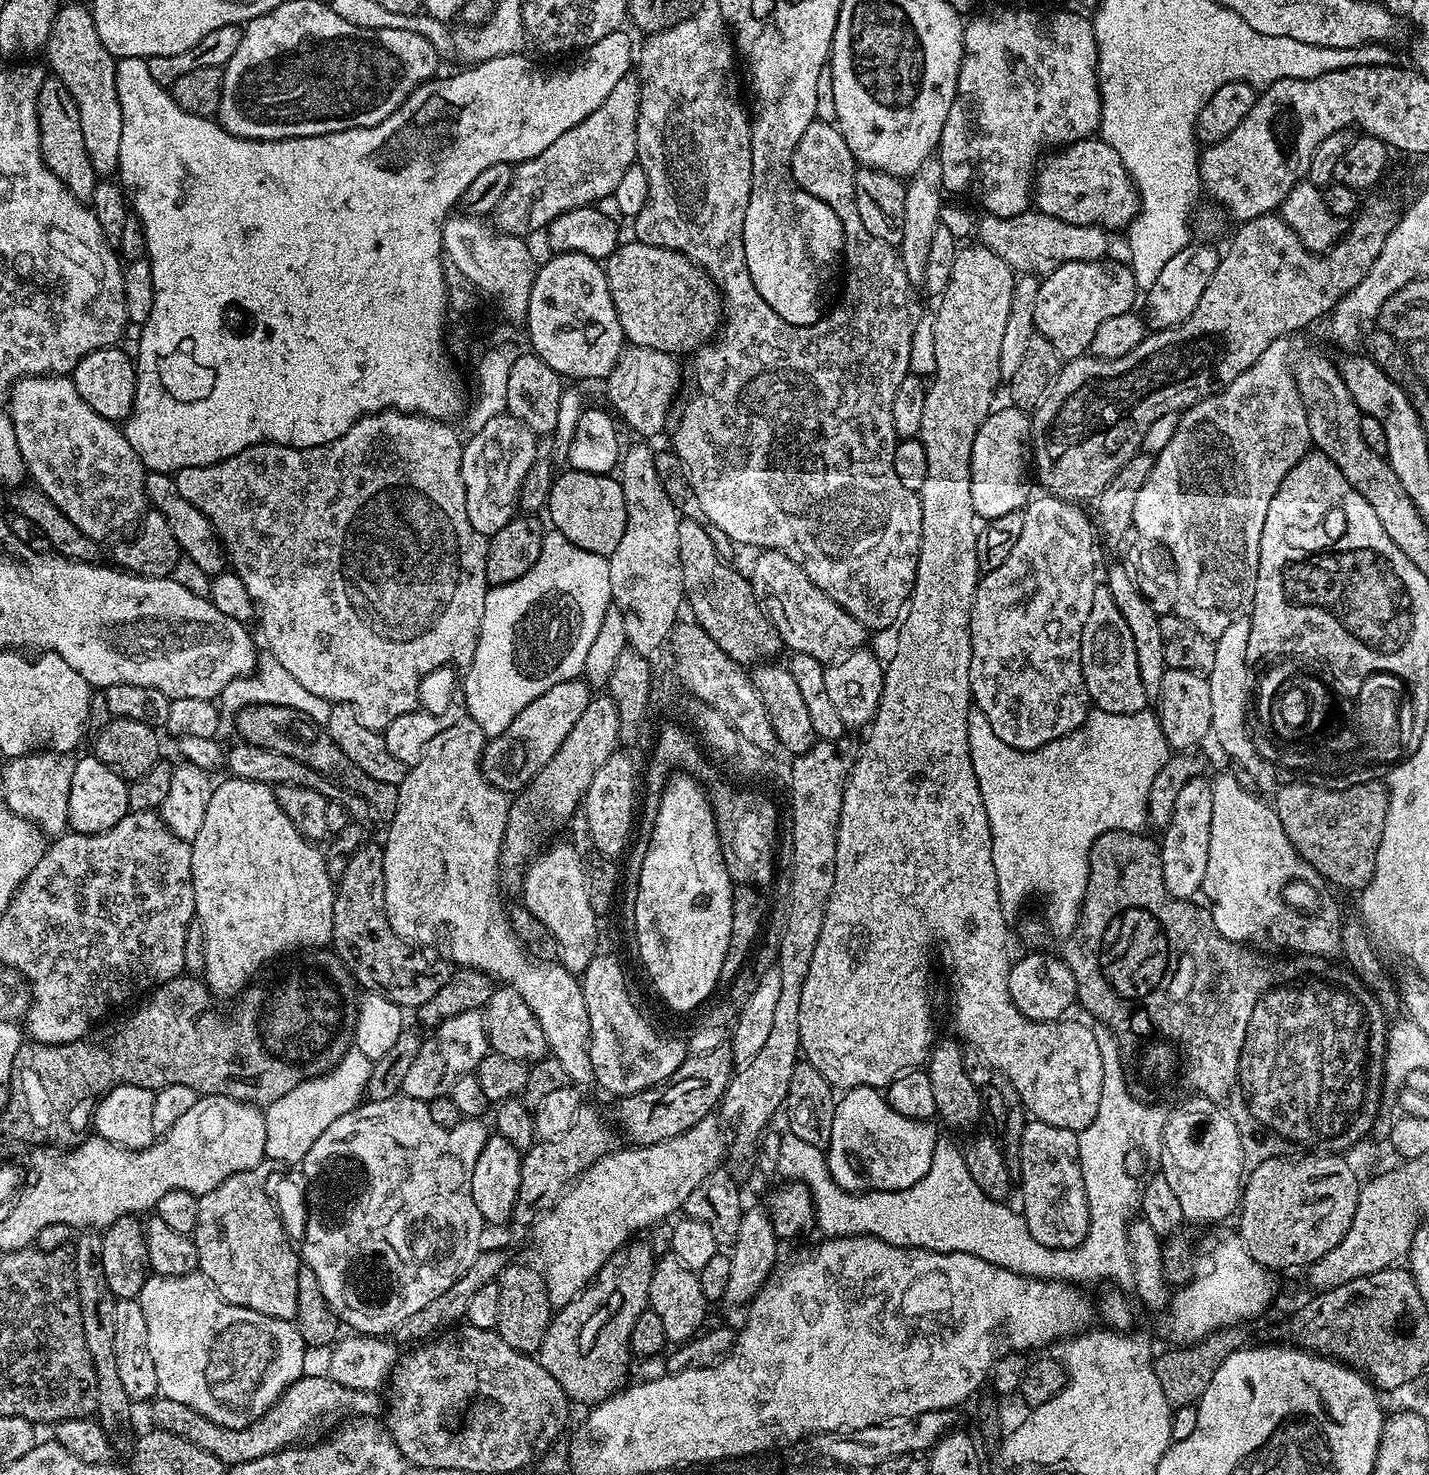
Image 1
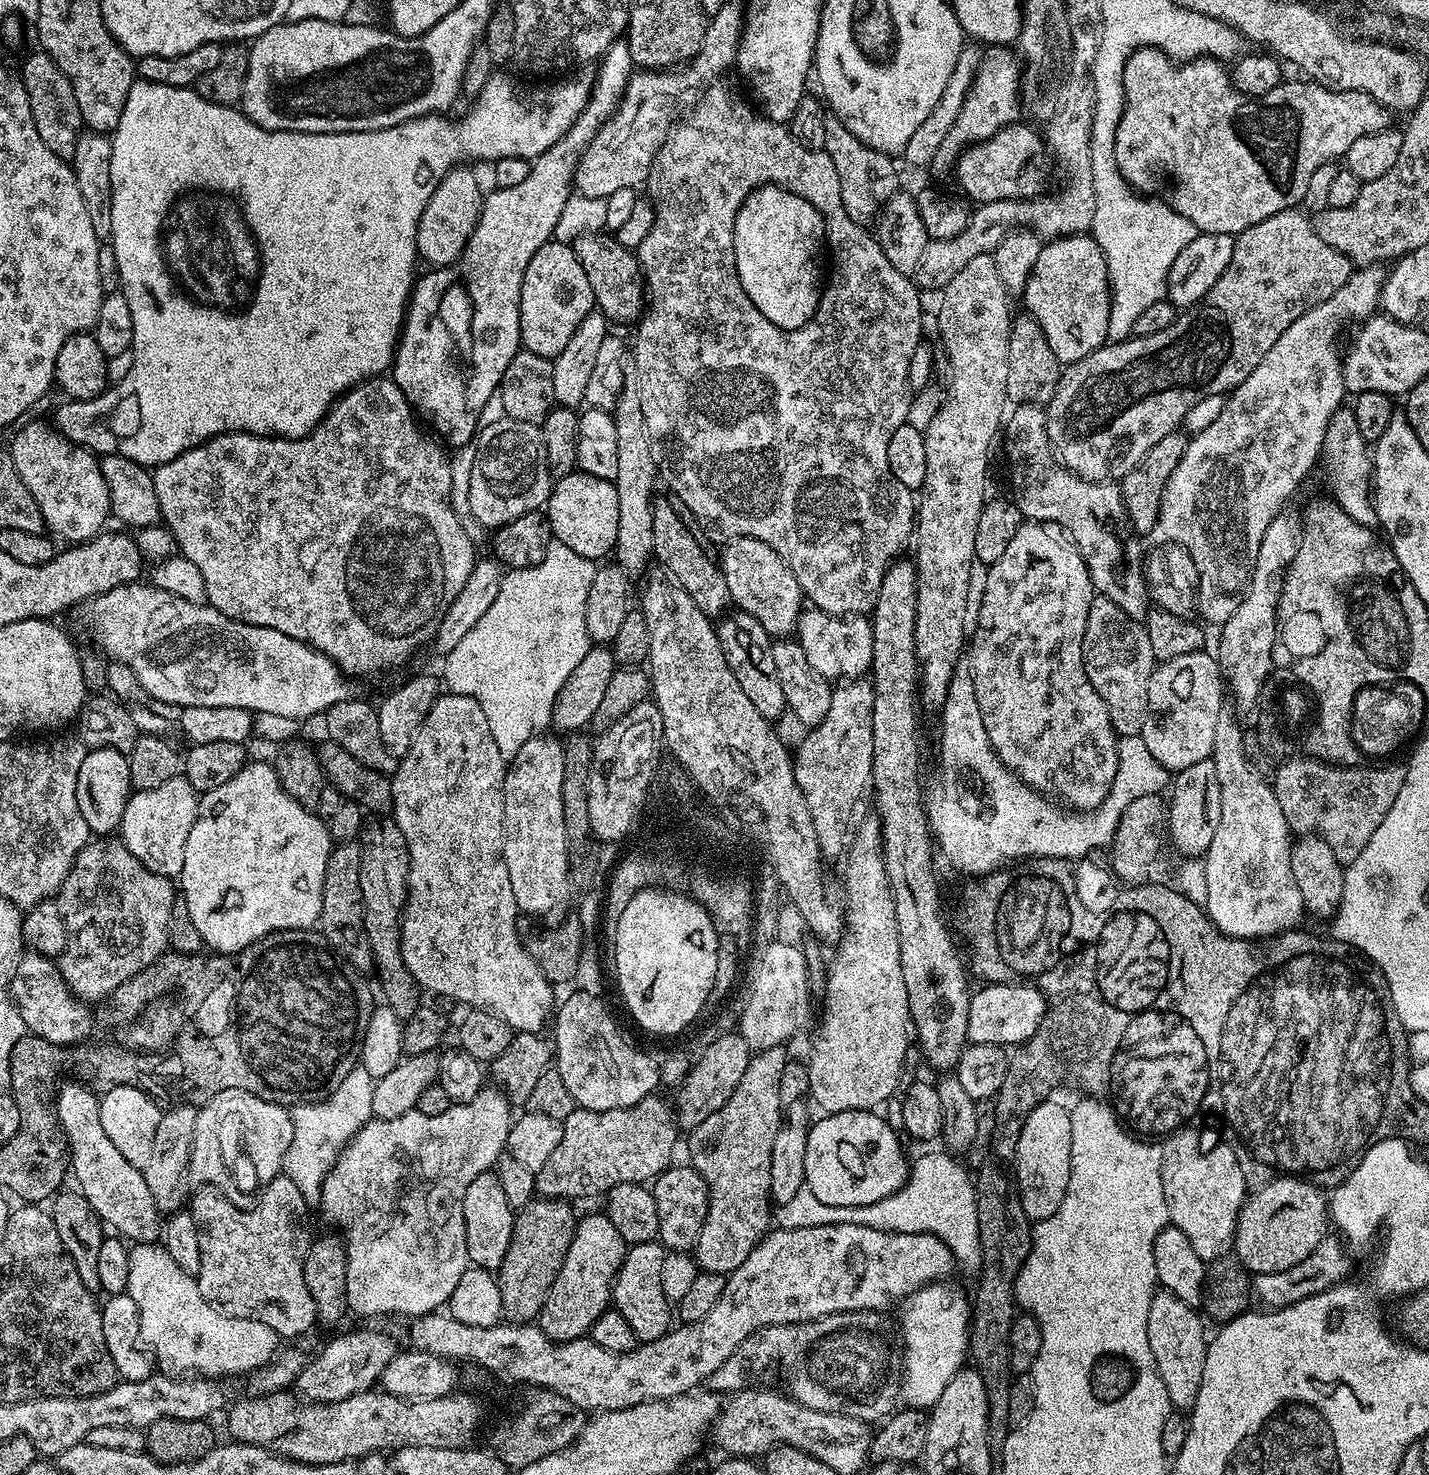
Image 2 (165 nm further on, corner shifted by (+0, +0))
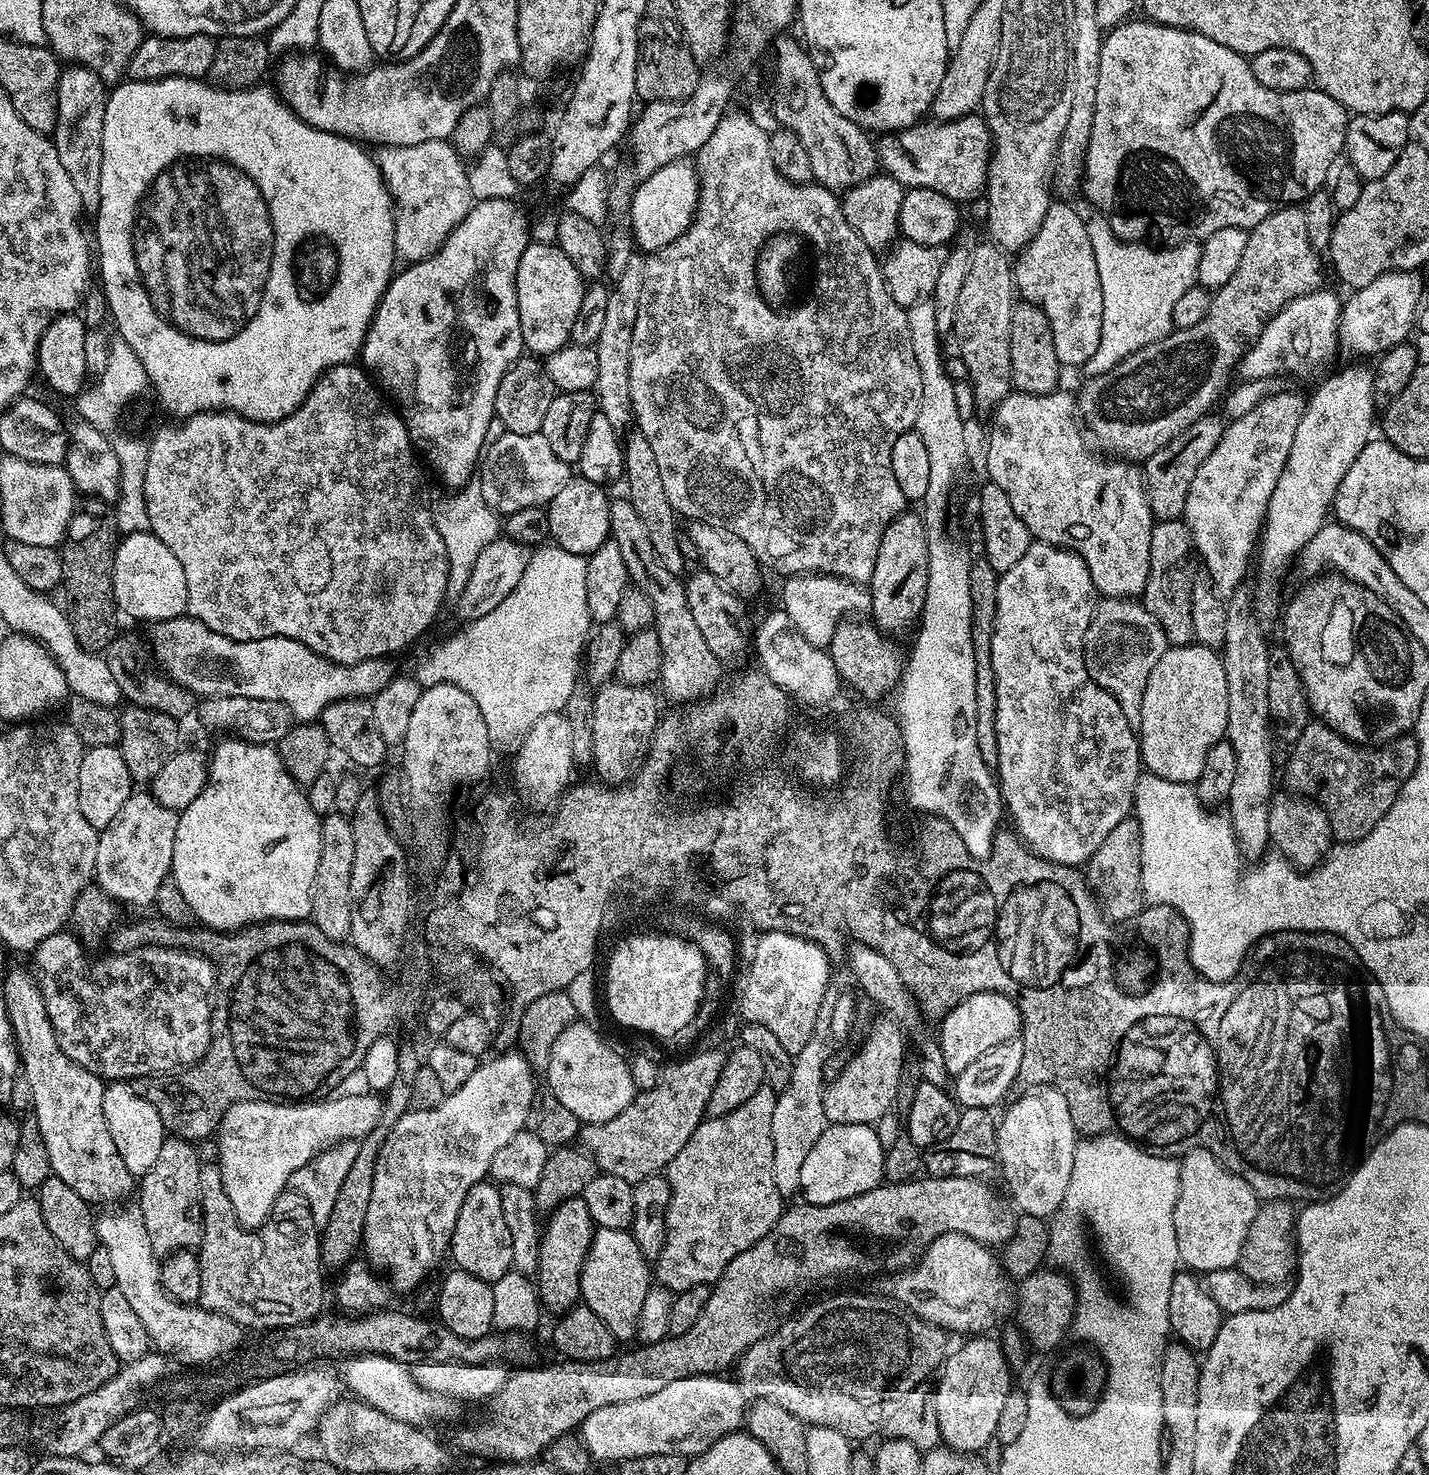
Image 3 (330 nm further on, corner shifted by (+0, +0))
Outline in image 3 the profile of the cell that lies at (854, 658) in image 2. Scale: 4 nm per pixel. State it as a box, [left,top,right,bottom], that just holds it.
[782,572,872,649]

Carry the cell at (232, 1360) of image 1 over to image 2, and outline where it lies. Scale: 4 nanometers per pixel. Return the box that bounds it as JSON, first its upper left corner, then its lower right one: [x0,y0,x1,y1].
[127,1244,282,1378]

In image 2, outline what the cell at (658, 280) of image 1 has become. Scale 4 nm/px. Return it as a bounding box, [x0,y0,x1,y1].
[574,234,646,324]

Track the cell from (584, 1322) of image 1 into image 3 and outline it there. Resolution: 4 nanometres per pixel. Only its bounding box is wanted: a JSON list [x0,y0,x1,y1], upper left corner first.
[534,1195,594,1314]

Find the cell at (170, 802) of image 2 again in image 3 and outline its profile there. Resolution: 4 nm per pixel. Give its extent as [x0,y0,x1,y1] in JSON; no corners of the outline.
[95,791,177,905]

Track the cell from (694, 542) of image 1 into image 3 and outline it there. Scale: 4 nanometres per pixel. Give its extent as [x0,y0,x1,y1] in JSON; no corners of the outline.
[623,430,686,574]

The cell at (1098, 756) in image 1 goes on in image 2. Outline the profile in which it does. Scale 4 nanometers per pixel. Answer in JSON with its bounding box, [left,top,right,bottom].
[926,671,1171,878]

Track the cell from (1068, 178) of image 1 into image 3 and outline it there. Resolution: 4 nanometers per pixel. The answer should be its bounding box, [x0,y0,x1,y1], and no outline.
[876,114,992,202]

